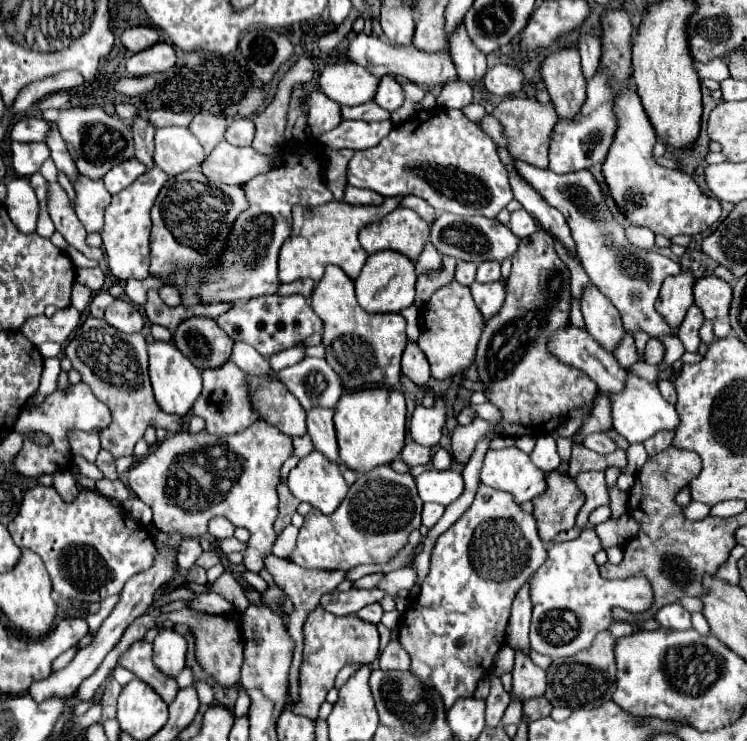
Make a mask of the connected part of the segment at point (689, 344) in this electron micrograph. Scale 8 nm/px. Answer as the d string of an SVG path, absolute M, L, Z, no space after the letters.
M690 305L684 319L682 319L682 323L678 325L678 339L684 343L686 351L692 351L692 353L698 351L698 345L700 345L698 329L700 329L702 323L704 323L704 317L702 317L700 307Z

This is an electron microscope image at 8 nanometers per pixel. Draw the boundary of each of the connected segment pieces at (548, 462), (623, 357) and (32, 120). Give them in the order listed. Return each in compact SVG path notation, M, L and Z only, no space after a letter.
M540 435L536 447L530 453L532 463L542 471L554 471L560 465L560 455L556 451L556 441L552 435Z
M628 335L622 337L622 341L620 341L618 347L614 349L614 357L618 359L618 363L620 363L624 369L632 367L632 365L638 361L638 353L636 353L634 339L628 339Z
M24 117L18 119L10 131L10 139L12 141L44 141L44 131L48 131L48 123L44 119L36 119L36 117Z

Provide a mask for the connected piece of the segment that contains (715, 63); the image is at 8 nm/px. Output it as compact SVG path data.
M715 58L708 63L694 62L694 67L701 79L713 79L721 82L730 78L730 73L724 59Z

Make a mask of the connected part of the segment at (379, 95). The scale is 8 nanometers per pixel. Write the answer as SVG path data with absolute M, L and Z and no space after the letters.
M384 75L378 83L372 101L386 111L394 111L396 107L400 107L400 99L404 99L404 91L400 91L400 85L392 75Z

